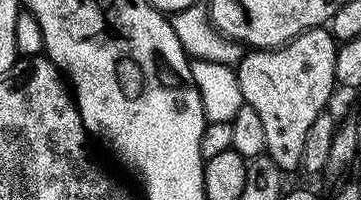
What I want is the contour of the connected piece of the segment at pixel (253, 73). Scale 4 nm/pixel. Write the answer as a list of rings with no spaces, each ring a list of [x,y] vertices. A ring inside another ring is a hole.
[[[315,26],[312,30],[302,30],[282,46],[252,49],[237,63],[243,101],[257,112],[265,127],[265,153],[285,172],[300,169],[309,128],[313,128],[313,120],[328,109],[327,101],[337,90],[336,49],[337,43],[330,29]]]

